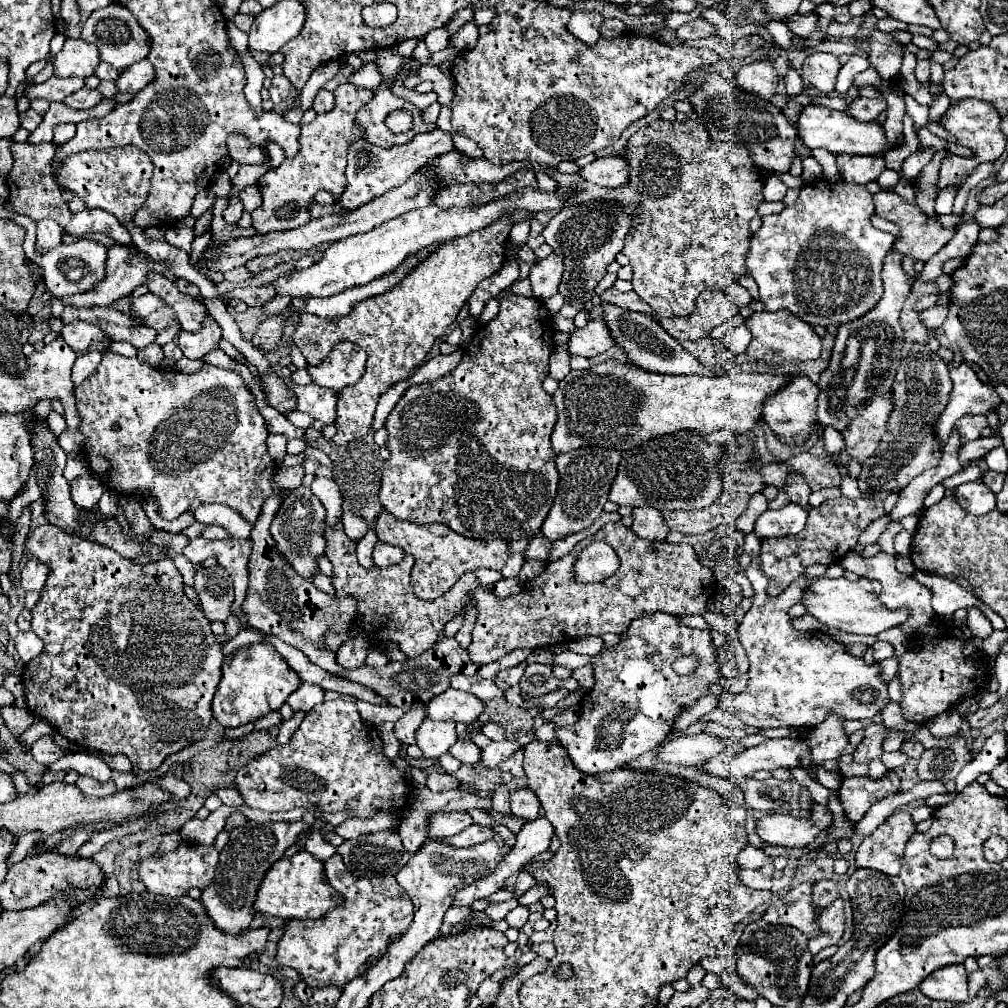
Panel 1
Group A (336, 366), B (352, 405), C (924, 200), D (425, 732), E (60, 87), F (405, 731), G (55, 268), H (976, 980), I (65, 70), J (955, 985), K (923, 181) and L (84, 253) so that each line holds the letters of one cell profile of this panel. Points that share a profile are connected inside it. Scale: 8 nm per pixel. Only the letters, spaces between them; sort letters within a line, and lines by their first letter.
A
B
C K
D
E
F
G L
H
I
J

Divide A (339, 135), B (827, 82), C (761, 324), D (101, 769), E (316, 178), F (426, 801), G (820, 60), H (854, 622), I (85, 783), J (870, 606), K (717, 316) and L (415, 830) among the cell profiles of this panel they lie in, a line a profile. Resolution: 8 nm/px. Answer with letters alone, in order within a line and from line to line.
A E
B G
C
D
F L
H J
I
K

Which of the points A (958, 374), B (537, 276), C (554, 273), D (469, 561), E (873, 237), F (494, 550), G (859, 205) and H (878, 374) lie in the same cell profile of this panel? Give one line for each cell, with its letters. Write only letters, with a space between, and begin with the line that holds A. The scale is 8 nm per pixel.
A
B C
D F
E G
H

